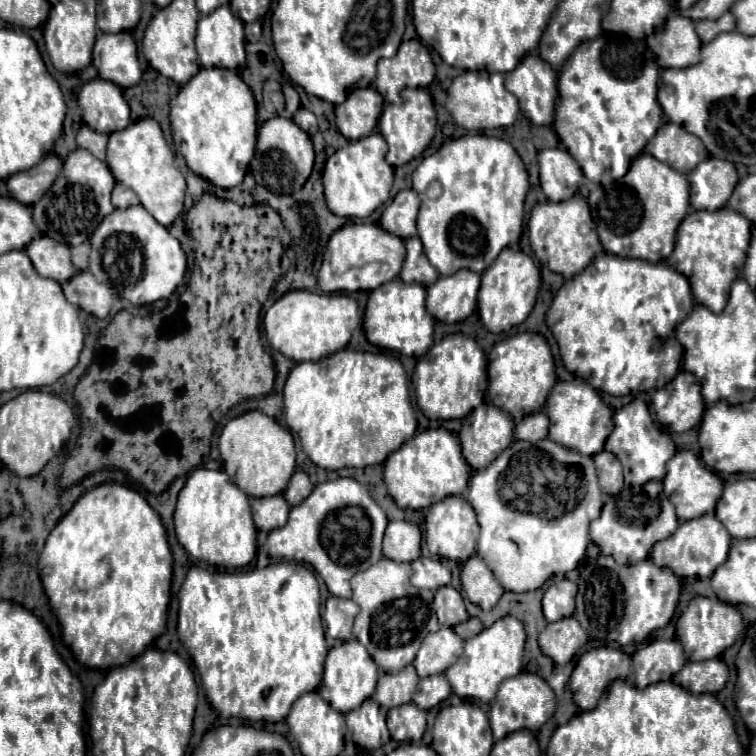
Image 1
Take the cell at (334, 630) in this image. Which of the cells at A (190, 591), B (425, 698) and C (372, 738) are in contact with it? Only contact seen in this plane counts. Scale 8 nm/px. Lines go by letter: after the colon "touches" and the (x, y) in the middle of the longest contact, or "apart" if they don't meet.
A: touches (322, 622)
B: apart
C: apart

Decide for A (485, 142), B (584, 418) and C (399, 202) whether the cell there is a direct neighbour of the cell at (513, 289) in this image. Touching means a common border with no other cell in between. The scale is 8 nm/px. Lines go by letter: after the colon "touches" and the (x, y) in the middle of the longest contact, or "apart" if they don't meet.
A: touches (496, 258)
B: apart
C: apart

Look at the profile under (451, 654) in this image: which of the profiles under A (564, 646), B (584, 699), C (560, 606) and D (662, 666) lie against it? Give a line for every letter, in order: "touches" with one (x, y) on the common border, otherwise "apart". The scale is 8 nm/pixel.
A: apart
B: apart
C: apart
D: apart

